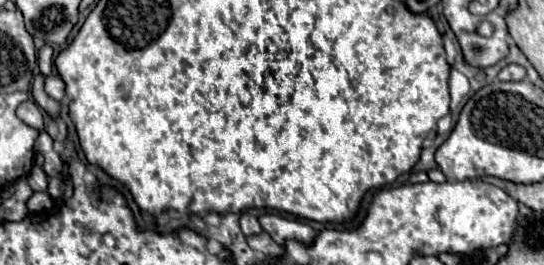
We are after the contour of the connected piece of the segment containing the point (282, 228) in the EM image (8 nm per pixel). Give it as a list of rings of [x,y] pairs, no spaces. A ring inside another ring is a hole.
[[[273,213],[261,215],[259,223],[261,223],[263,231],[269,233],[271,239],[277,241],[279,245],[283,245],[287,239],[295,239],[295,241],[307,245],[307,243],[313,243],[313,239],[317,235],[307,223],[297,221],[297,219],[287,219],[281,215],[273,215]]]

